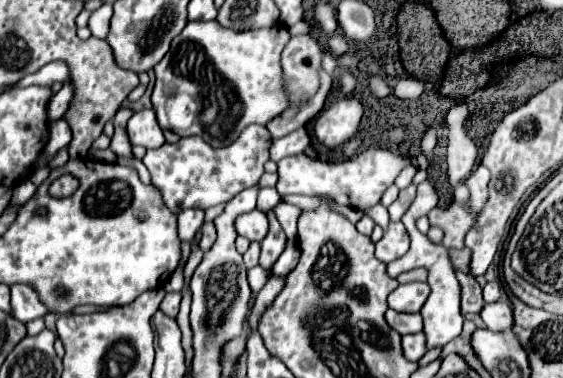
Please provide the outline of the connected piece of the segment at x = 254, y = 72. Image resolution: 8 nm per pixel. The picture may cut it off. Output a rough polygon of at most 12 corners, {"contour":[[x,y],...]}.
{"contour":[[188,22],[154,66],[162,128],[232,144],[290,106],[288,28]]}

